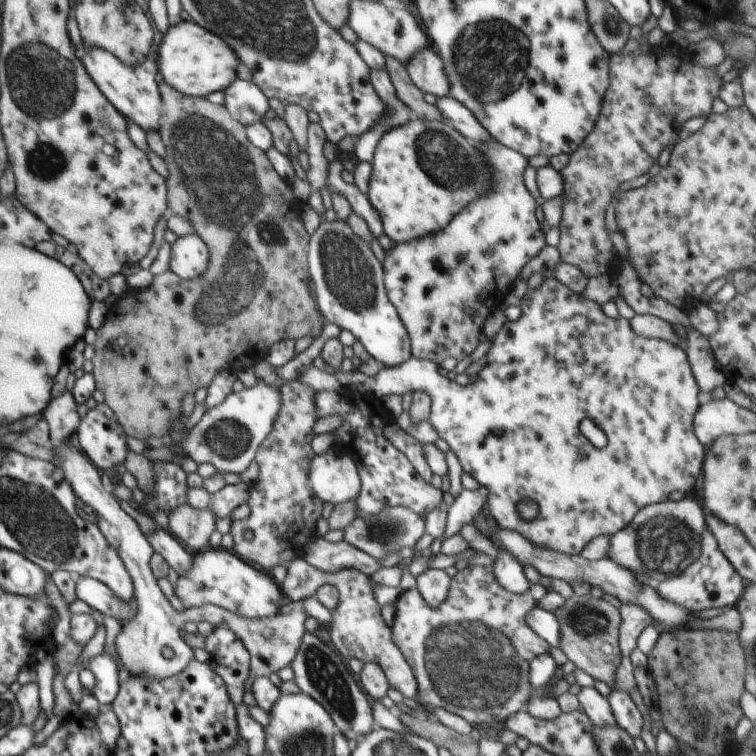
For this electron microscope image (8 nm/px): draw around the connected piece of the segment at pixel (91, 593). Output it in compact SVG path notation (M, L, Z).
M82 576L75 580L76 596L84 601L90 608L98 610L102 615L112 616L122 624L128 623L138 612L138 604L132 596L130 604L124 602L101 581Z

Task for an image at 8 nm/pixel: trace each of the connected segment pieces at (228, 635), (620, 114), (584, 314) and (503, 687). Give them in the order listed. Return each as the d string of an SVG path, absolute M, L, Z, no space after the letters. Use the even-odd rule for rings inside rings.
M218 624L212 633L206 636L204 650L210 655L210 660L207 663L211 667L211 670L214 670L222 678L230 701L235 706L241 704L242 696L245 694L244 690L246 690L244 684L246 684L246 680L249 678L251 655L240 641L240 638L226 624Z
M639 49L625 55L622 52L614 53L608 58L608 70L610 86L604 94L596 125L582 145L570 154L568 164L560 170L564 207L559 225L560 243L556 248L561 261L582 270L587 280L602 274L618 276L619 257L614 254L605 216L620 185L648 173L666 146L675 147L684 135L683 124L686 121L696 117L707 118L713 112L713 102L719 97L722 86L722 78L716 74L716 67L702 68L694 62L678 62L677 56L672 53L662 58L657 58L652 51L644 53Z
M558 278L544 279L542 286L538 286L534 291L528 291L522 298L520 310L522 311L522 316L518 320L512 320L512 322L506 321L504 326L500 328L499 333L492 338L492 346L490 346L488 356L486 356L486 360L488 360L487 365L480 370L476 382L469 383L467 386L460 386L455 381L452 382L452 380L449 380L448 377L441 376L439 374L439 367L434 362L414 358L413 355L406 362L398 364L398 366L382 366L376 375L366 375L356 370L350 373L339 370L334 374L330 374L310 366L296 380L302 382L302 384L306 384L314 393L320 392L320 390L334 390L339 394L360 392L360 394L370 394L374 397L385 399L392 394L402 395L403 393L414 391L426 392L431 399L431 414L429 419L431 426L438 432L439 438L446 441L450 446L450 450L454 452L460 461L464 473L470 474L481 486L485 486L488 489L490 493L488 496L488 509L497 526L504 528L504 530L514 530L514 532L522 534L522 538L526 538L528 542L532 542L532 546L542 546L546 550L554 550L554 552L566 555L579 555L586 547L586 544L596 538L596 536L612 537L614 534L617 534L623 527L630 524L632 518L642 508L653 503L668 501L668 496L674 491L682 491L685 494L694 491L694 484L698 480L697 477L702 473L704 456L706 455L704 446L698 441L693 430L694 414L696 414L699 408L699 387L694 379L691 365L683 348L678 348L673 343L661 339L647 339L639 336L630 328L629 321L626 318L608 318L608 316L604 315L600 305L592 302L592 300L580 298L576 292L572 292L568 286L564 286ZM586 338L596 338L594 340L594 346L600 344L600 342L606 344L606 346L598 346L598 362L594 364L598 368L586 369L586 366L582 366L585 381L579 386L568 386L570 396L568 398L562 398L562 394L565 393L564 348L568 352L568 366L572 366L572 364L577 363L577 344L579 342L586 342ZM584 418L592 419L594 424L600 427L606 434L608 442L606 442L606 446L602 446L602 449L597 449L591 445L582 435L582 430L579 430L579 426L582 426L582 420ZM525 498L530 498L530 500L536 502L540 507L538 516L534 520L530 520L530 522L523 520L516 508L518 502Z
M459 567L456 575L449 580L448 596L440 606L425 602L417 589L403 592L394 604L396 614L391 627L392 642L398 646L414 672L419 691L416 700L433 715L434 708L444 708L465 719L470 726L479 728L494 720L504 723L512 714L526 709L528 699L535 695L528 682L530 660L548 653L550 648L548 642L532 632L526 624L526 614L537 611L529 591L520 595L508 592L496 582L492 568Z

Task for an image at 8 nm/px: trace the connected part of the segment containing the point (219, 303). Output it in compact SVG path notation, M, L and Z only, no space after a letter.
M160 80L158 90L162 96L162 119L160 122L159 135L166 150L164 162L168 168L168 214L174 214L190 220L190 226L194 226L195 234L202 238L208 246L208 266L202 276L195 280L180 279L174 272L167 271L163 274L153 276L151 287L142 291L128 290L119 298L117 303L108 309L104 324L96 330L95 354L91 359L94 368L96 389L104 393L107 406L114 412L114 416L122 426L126 436L137 440L148 440L148 438L163 437L172 430L172 420L181 414L182 398L188 392L195 393L199 388L206 388L220 370L233 371L237 375L247 367L255 367L260 360L265 360L267 352L278 342L286 342L286 339L297 340L310 335L312 338L320 336L325 325L325 318L320 314L313 294L309 290L310 278L308 274L307 249L310 236L304 229L300 218L304 203L296 199L293 194L292 185L288 180L281 178L274 170L268 156L250 143L246 136L246 127L240 122L232 119L225 106L212 104L207 97L184 96L170 88Z

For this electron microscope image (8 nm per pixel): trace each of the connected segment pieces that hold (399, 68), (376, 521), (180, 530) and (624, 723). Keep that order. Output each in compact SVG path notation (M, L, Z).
M387 55L384 56L384 60L386 60L385 70L388 72L398 99L415 112L418 119L426 120L426 122L442 121L442 114L438 112L436 105L426 103L424 94L414 85L402 62Z
M402 506L386 508L380 514L374 514L372 518L356 518L346 529L344 529L343 541L348 542L350 546L358 548L359 551L380 559L402 550L402 548L411 547L425 534L425 518L420 513L414 513Z
M188 504L168 513L171 534L193 554L211 548L209 540L217 520L212 510L196 510Z
M612 689L606 700L608 700L610 708L612 708L617 726L626 730L633 738L640 737L643 726L642 714L628 692Z

